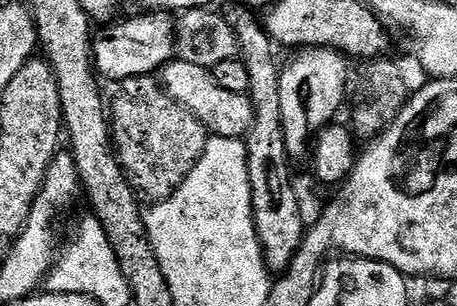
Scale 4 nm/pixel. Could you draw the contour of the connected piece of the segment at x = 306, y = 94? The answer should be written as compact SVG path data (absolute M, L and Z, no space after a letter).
M304 48L279 74L281 123L288 158L308 156L313 138L336 120L335 112L343 105L347 89L348 58L337 49Z

